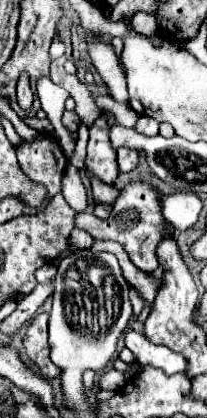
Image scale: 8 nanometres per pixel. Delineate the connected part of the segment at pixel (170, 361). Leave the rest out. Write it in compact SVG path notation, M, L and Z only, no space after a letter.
M126 331L124 333L124 345L134 353L136 361L140 365L154 365L164 369L164 373L176 373L176 371L184 371L186 369L186 361L182 355L170 351L168 347L162 345L154 345L150 343L142 333L136 331Z

